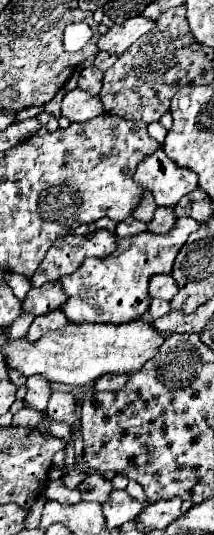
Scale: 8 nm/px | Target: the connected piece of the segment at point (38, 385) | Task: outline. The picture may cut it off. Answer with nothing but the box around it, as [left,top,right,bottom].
[24,374,51,412]

